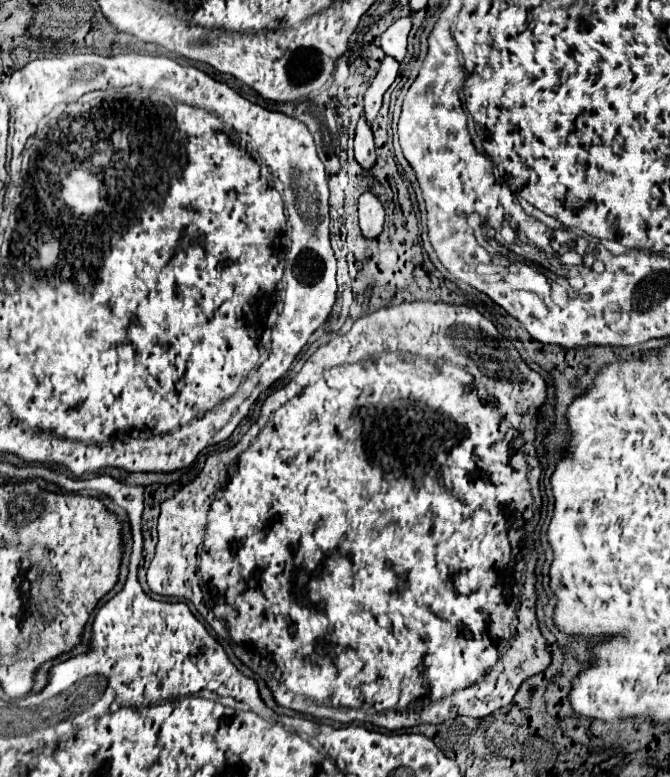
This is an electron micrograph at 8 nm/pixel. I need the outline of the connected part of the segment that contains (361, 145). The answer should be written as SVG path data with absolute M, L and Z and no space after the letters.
M362 114L358 124L356 124L356 136L354 136L354 156L358 160L358 164L362 168L372 168L372 164L376 162L376 154L374 154L374 136L372 136L372 128L366 122L366 116Z

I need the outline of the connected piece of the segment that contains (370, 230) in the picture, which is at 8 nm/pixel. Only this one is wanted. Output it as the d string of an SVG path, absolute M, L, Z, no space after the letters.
M364 192L358 200L360 212L360 230L366 238L376 238L382 232L384 224L384 208L380 200L372 192Z

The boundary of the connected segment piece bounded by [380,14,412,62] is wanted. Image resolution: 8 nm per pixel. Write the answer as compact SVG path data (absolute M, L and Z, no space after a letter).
M412 14L410 16L404 16L404 18L398 18L382 36L380 36L380 42L382 42L382 50L388 54L388 56L394 56L398 62L404 58L406 54L406 38L408 38L408 32L412 28Z

